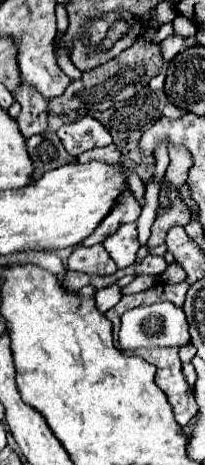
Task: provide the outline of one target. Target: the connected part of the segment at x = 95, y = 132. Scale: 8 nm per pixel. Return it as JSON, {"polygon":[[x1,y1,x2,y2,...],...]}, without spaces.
{"polygon":[[81,116,71,124,63,124,57,130,57,136,61,138,65,150,73,156,79,156,85,150,107,146,113,142,111,134,93,116]]}

